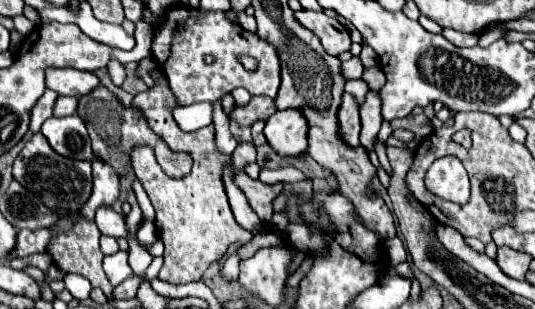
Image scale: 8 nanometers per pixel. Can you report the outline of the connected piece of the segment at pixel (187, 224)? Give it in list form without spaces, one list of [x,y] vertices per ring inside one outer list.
[[[159,68],[157,72],[159,72],[159,80],[145,92],[139,92],[133,98],[133,106],[145,114],[153,132],[161,136],[171,150],[189,152],[193,156],[193,170],[181,180],[167,176],[161,170],[149,146],[135,148],[131,152],[131,162],[137,180],[143,184],[155,208],[157,234],[161,234],[161,240],[165,244],[165,254],[163,254],[165,264],[159,272],[159,278],[173,284],[187,284],[187,282],[201,280],[207,266],[223,258],[223,254],[231,244],[237,241],[246,244],[252,240],[253,234],[238,225],[227,204],[227,196],[221,182],[221,170],[227,164],[229,156],[221,154],[215,148],[215,126],[209,124],[199,132],[183,132],[175,124],[171,116],[171,108],[167,108],[167,104],[175,104],[175,98],[171,96],[171,88],[167,88],[167,78]]]

